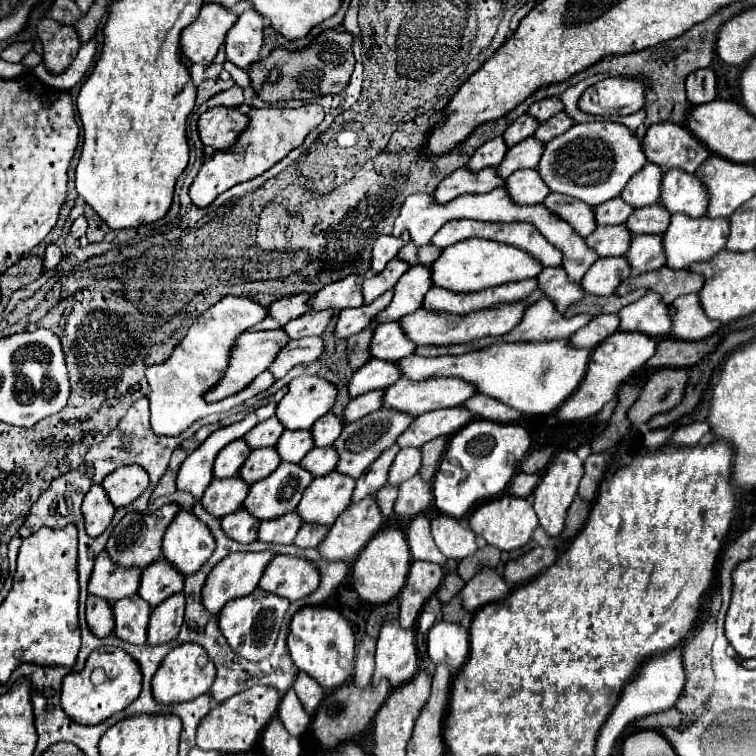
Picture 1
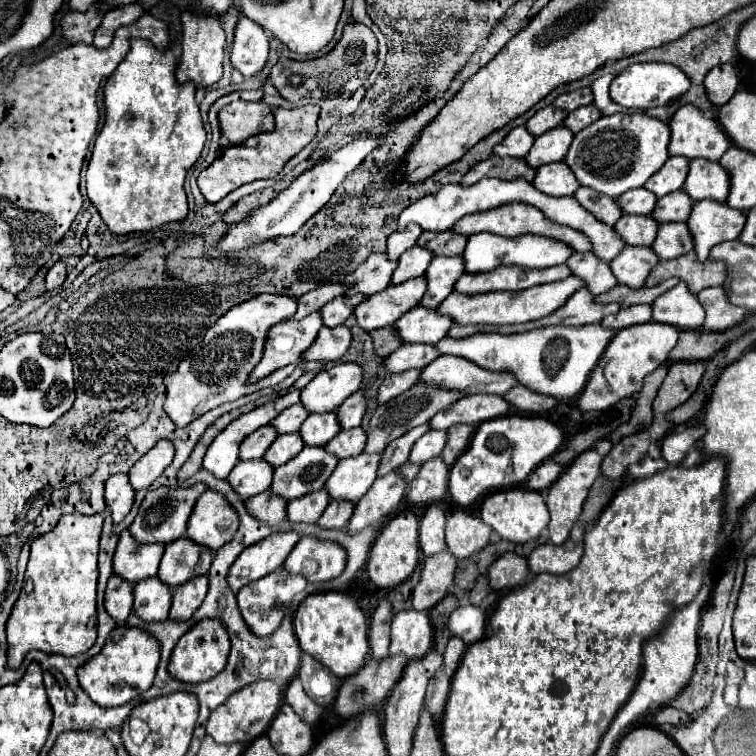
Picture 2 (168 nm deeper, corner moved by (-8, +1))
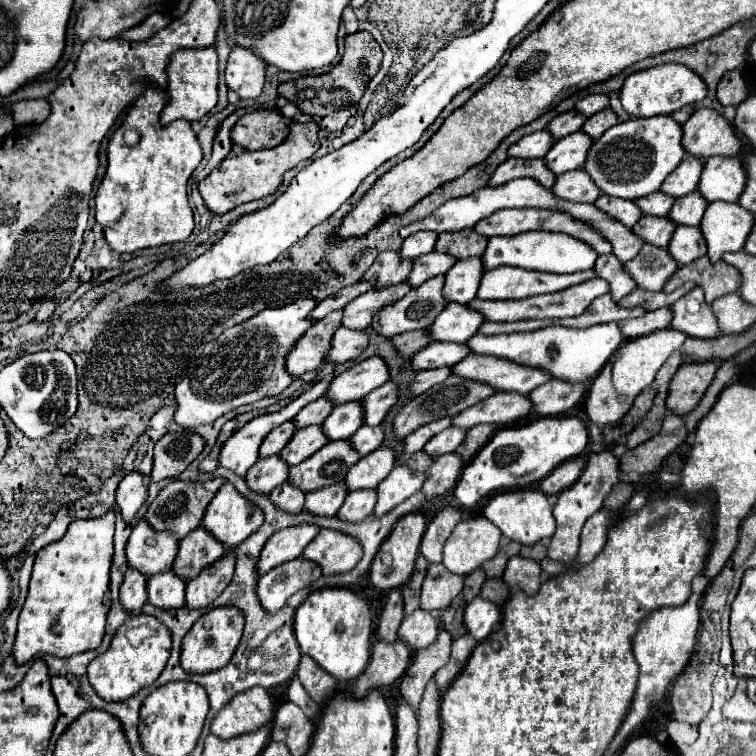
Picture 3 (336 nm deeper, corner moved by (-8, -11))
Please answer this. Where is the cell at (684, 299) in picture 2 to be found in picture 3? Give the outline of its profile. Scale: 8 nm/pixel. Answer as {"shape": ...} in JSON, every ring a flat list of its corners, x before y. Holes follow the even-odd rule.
{"shape":[[694,288,676,304,672,304,670,328,696,338,712,338,718,334,716,318,710,310,710,304,706,304,700,288]]}

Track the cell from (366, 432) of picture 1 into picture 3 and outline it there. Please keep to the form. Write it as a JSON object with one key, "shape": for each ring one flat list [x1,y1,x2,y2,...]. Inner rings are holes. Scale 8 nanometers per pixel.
{"shape":[[448,376,448,380,436,384,432,390,412,398,392,420,392,426,394,426,394,436,396,440,404,440,408,434,412,434,416,428,424,426,424,424,430,424,430,422,436,422,440,418,446,418,446,416,456,416,460,414,462,410,474,406,476,402,488,398,490,394,494,394,496,390,486,386,486,384,478,384,478,382,472,382,472,380,462,380,462,378,456,378,456,376]]}

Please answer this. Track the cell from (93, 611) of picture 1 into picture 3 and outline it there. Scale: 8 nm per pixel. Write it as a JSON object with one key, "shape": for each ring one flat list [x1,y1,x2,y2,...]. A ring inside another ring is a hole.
{"shape":[[128,568,120,586,120,606,130,614,138,614,146,604,146,576]]}

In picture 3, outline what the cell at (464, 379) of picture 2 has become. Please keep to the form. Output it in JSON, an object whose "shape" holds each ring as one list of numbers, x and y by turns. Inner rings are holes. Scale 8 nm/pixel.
{"shape":[[468,354,464,360,452,366,452,374,488,384,490,388,496,388,496,392,518,392,524,396,532,392,532,388,550,380,544,370,522,368,520,364,512,364,508,360,496,360,494,356,476,354]]}

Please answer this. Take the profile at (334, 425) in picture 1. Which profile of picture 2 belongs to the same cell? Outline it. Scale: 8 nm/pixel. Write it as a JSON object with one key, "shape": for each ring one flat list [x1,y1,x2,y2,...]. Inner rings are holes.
{"shape":[[356,392,352,396,348,396,342,406,338,408,338,420,340,420,340,426,344,430,348,428,356,428,362,424,362,418,366,414,366,408,368,408,368,400,362,392]]}

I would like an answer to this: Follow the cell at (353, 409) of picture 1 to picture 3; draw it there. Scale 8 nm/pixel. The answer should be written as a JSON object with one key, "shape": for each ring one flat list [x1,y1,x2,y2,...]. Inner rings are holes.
{"shape":[[436,368,436,370,422,370,414,376,414,380,408,384,408,390,412,396,418,396,432,388,434,384,446,380,450,376,450,368]]}

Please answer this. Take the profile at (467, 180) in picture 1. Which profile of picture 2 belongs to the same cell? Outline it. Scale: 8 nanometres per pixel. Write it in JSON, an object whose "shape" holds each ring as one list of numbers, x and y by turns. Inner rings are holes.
{"shape":[[492,154,488,160,484,162,478,162,466,176,464,176,464,182,466,186,470,184,476,184,478,180,482,178,500,178,500,180,514,180,514,178,526,178,526,180,534,180,536,176,536,170,528,166,528,162,524,158,512,158,512,156,506,156,506,158,500,158,496,154]]}

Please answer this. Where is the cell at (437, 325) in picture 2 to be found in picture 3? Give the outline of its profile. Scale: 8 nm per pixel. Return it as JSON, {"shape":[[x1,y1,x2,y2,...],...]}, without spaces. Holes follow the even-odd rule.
{"shape":[[448,304,440,316,428,326,428,338,430,342,456,342,464,344,468,338,472,338,478,332,478,326,484,322,484,318,478,312,468,310,468,306,462,304]]}

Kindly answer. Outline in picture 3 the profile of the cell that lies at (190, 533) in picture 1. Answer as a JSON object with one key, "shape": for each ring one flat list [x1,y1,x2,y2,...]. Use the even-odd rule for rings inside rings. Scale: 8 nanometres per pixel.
{"shape":[[222,484,208,504,200,526,228,550,256,532,262,520,262,512,246,498,242,498,232,484]]}

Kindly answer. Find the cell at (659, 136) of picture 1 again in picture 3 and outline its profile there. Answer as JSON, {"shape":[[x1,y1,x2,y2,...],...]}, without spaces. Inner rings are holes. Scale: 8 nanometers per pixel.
{"shape":[[700,108,682,124,682,146,688,154,706,160,710,156,732,158,740,154,740,138,730,122,716,110]]}

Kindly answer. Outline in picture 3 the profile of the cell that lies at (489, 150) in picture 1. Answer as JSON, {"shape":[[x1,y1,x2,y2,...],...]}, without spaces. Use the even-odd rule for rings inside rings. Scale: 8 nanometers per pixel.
{"shape":[[540,130,534,134,528,134,524,138,520,138,516,144,512,144,512,148,508,150,510,158,524,158,524,160,532,160,532,158,544,158,544,154,548,152,548,148,554,144,554,138,550,136,548,130]]}

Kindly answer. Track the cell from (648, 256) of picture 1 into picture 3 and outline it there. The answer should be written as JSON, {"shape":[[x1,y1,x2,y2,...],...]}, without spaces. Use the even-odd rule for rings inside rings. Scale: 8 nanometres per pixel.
{"shape":[[676,226,672,240,670,240,666,250,680,266,690,264,696,258,704,256,706,248,704,248,704,238,702,238,700,228,696,228,696,226]]}

